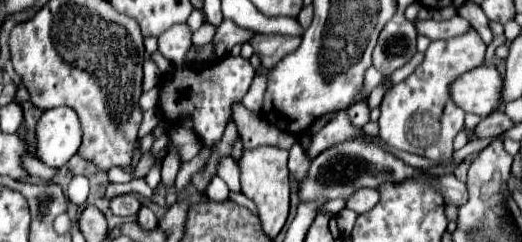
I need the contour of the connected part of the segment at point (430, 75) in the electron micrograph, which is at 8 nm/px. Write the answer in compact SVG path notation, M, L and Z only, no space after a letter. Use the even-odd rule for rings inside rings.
M475 28L449 40L431 42L425 60L403 82L389 88L381 102L379 138L397 150L419 154L435 162L443 162L453 154L453 138L463 128L465 112L451 98L451 84L465 72L483 64L485 44Z

